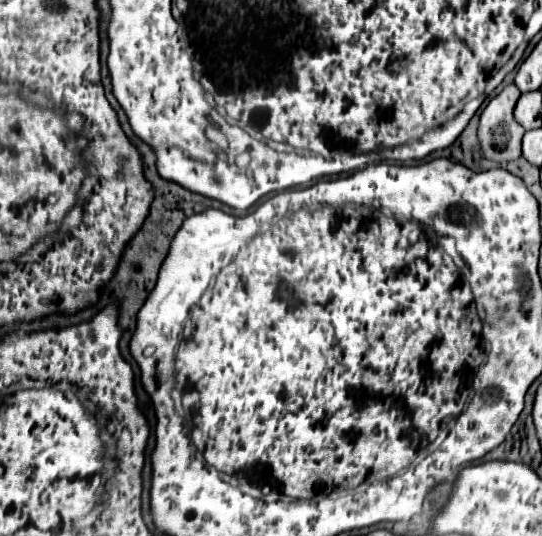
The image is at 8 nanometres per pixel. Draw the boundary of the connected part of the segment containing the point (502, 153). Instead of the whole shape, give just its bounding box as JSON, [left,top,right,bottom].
[479,85,525,161]

